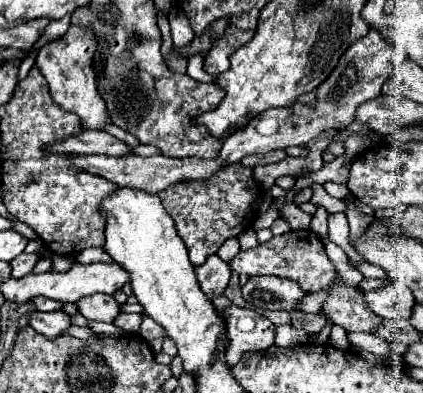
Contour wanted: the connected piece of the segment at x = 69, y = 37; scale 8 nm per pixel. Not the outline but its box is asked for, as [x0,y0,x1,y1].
[36,25,110,131]

